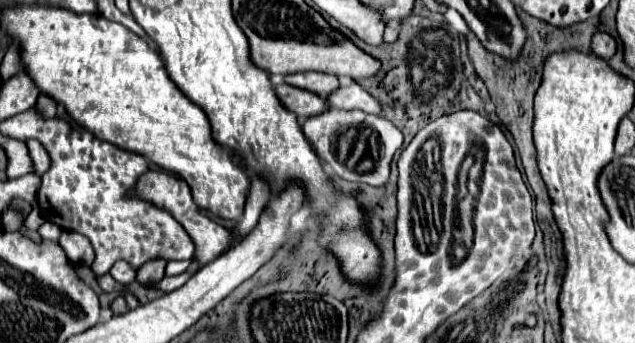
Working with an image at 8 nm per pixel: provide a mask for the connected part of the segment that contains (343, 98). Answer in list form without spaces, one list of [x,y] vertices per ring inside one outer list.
[[[351,82],[341,86],[339,90],[335,90],[333,94],[327,96],[327,102],[331,104],[331,108],[343,108],[343,110],[363,110],[367,114],[383,114],[383,106],[377,98],[373,98],[361,84]]]

